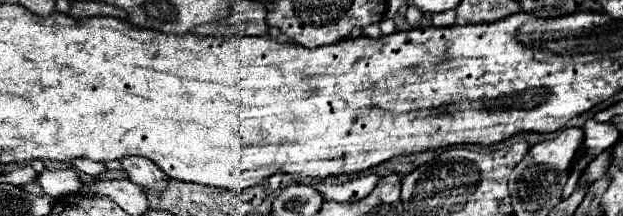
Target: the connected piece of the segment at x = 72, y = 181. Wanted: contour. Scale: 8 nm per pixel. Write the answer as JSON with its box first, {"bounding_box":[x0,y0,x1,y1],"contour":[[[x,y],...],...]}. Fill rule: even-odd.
{"bounding_box":[39,168,83,198],"contour":[[[65,168],[65,170],[45,170],[39,174],[41,188],[45,190],[45,194],[53,196],[53,198],[61,198],[67,194],[77,194],[83,180],[79,178],[79,174],[73,168]]]}

